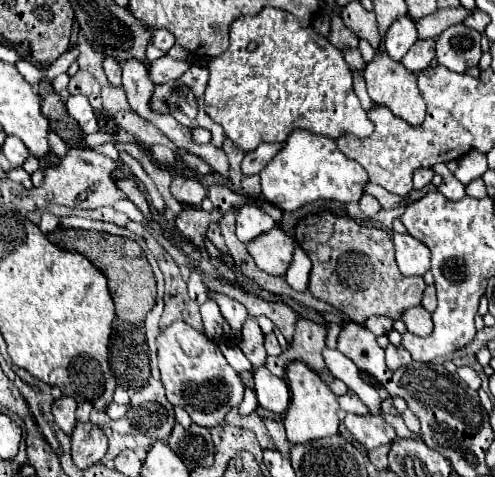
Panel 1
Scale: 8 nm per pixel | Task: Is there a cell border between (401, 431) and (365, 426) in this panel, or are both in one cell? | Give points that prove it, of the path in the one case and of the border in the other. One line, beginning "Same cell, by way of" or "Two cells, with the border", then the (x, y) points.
Two cells, with the border (382, 416), (383, 419), (385, 419), (385, 421), (389, 425), (391, 425), (391, 427), (393, 427), (393, 429), (395, 429), (397, 438)

